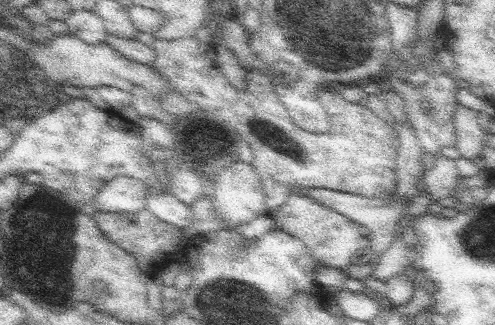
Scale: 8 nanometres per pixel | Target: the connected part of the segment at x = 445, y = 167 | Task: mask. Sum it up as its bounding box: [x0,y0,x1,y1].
[421,154,459,202]

